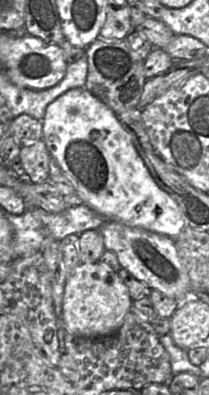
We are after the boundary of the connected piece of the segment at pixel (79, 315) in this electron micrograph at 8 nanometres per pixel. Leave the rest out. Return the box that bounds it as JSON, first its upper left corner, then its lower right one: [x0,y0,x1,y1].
[62,263,133,338]

